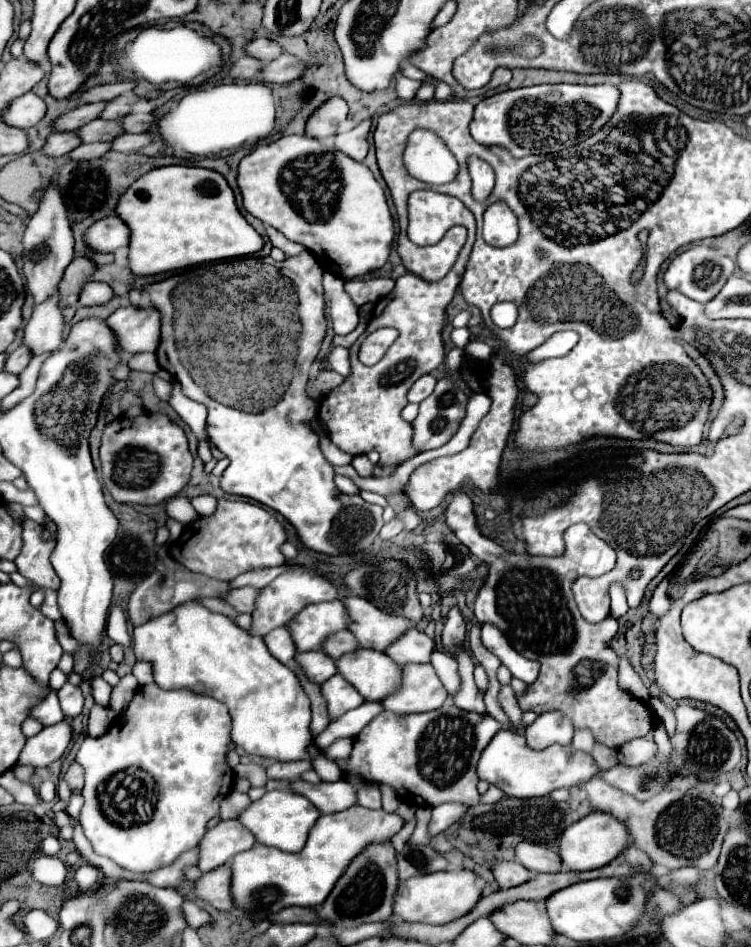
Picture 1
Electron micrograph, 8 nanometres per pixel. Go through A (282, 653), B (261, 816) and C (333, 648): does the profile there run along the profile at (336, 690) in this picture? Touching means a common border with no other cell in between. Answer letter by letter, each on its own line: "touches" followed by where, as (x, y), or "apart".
A: apart
B: apart
C: apart

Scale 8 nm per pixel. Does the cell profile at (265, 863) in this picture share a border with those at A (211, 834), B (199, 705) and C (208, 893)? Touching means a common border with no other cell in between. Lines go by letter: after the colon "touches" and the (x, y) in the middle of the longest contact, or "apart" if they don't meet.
A: touches (242, 851)
B: apart
C: touches (229, 886)

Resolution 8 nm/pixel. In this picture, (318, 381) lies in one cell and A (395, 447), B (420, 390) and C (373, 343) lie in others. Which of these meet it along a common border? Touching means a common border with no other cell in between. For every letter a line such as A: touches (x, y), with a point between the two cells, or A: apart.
A: touches (330, 390)
B: apart
C: apart

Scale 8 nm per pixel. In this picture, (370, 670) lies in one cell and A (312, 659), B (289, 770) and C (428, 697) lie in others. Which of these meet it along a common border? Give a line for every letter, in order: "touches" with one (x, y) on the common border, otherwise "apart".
A: touches (335, 666)
B: apart
C: touches (398, 685)

